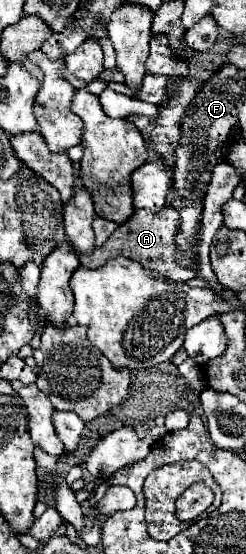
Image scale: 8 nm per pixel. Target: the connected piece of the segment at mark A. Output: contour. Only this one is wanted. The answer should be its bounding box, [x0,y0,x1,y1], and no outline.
[79,203,195,281]

